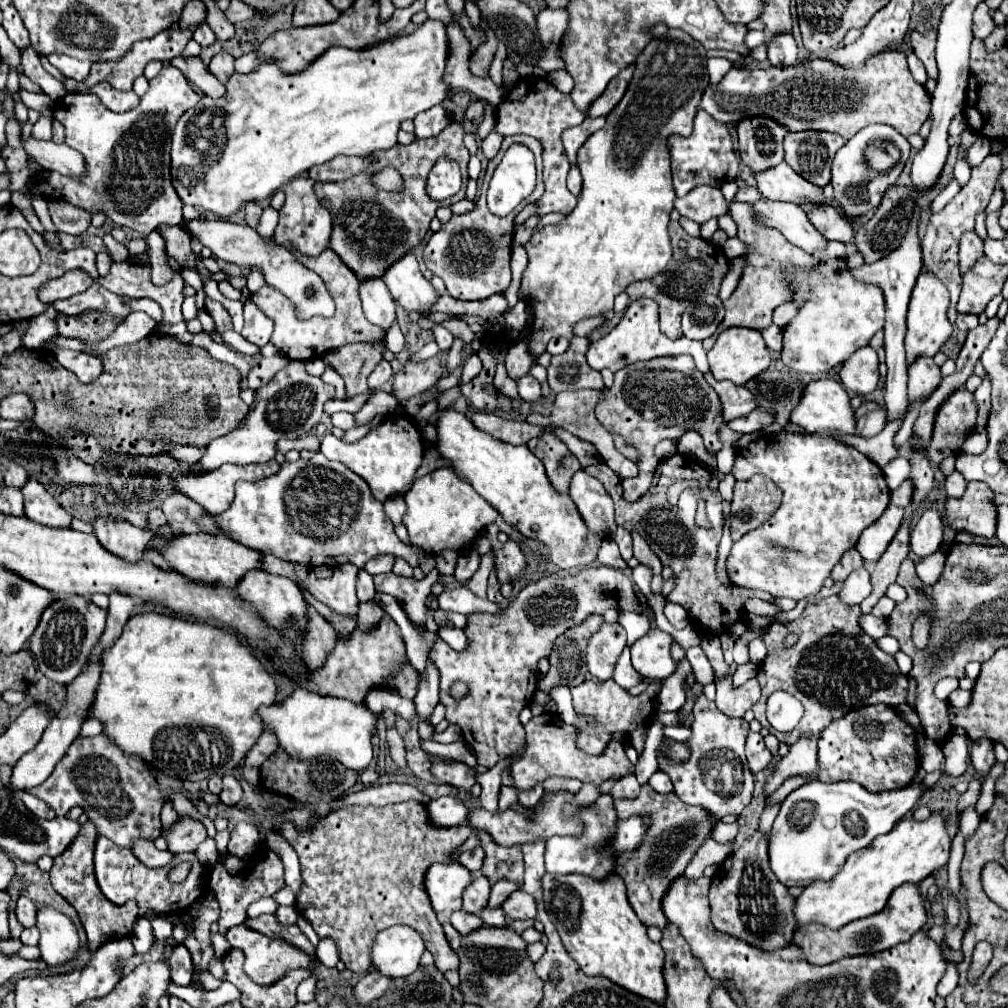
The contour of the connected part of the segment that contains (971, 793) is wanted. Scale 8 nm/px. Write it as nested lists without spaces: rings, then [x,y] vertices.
[[[973,778],[973,780],[969,782],[967,792],[961,794],[959,800],[957,800],[957,816],[961,816],[961,812],[965,812],[967,808],[975,808],[975,804],[977,804],[977,800],[979,800],[979,794],[981,794],[981,784],[983,784],[983,782],[981,782],[979,778]]]

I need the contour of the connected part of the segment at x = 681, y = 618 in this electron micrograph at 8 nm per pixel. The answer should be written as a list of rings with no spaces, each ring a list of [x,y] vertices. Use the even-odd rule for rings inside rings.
[[[665,600],[663,614],[667,616],[667,620],[669,620],[675,628],[685,628],[685,608],[683,608],[683,606]]]

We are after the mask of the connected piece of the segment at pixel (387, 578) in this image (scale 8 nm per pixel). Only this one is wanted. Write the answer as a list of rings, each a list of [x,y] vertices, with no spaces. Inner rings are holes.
[[[433,570],[421,582],[417,582],[415,578],[397,576],[395,572],[387,572],[375,576],[375,590],[391,594],[405,610],[409,622],[419,628],[425,628],[425,618],[427,618],[425,600],[435,582],[437,582],[437,570]]]

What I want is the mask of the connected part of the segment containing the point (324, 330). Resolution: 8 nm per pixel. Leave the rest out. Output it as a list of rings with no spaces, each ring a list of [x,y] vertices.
[[[291,250],[305,266],[309,266],[311,270],[315,270],[323,280],[327,290],[331,292],[333,300],[337,302],[337,312],[331,318],[325,316],[315,316],[309,320],[299,320],[295,316],[295,308],[293,304],[279,292],[275,292],[269,286],[263,286],[251,300],[257,304],[259,310],[263,310],[263,314],[267,314],[267,318],[271,318],[275,322],[275,330],[271,336],[271,344],[277,346],[289,360],[313,360],[313,358],[321,358],[325,352],[335,350],[343,344],[351,344],[351,342],[375,342],[375,340],[383,340],[385,332],[379,330],[377,326],[373,326],[371,322],[367,322],[363,310],[361,310],[361,302],[359,302],[359,280],[355,274],[351,274],[351,270],[339,260],[337,254],[333,254],[333,250],[323,250],[319,258],[307,258],[295,250]]]

